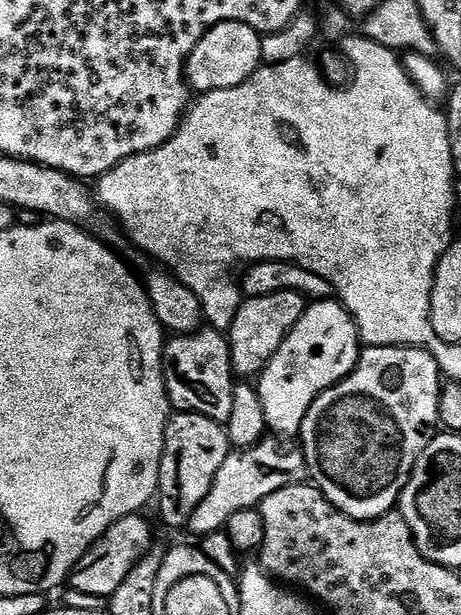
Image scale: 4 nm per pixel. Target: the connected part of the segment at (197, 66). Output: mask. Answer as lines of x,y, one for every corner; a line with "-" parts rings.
223,22
210,27
202,40
198,40
194,52
190,52
188,63
184,66
184,76
189,87
197,95
201,95
242,84
265,61
264,46
260,42
263,42
261,34
250,28
250,24

